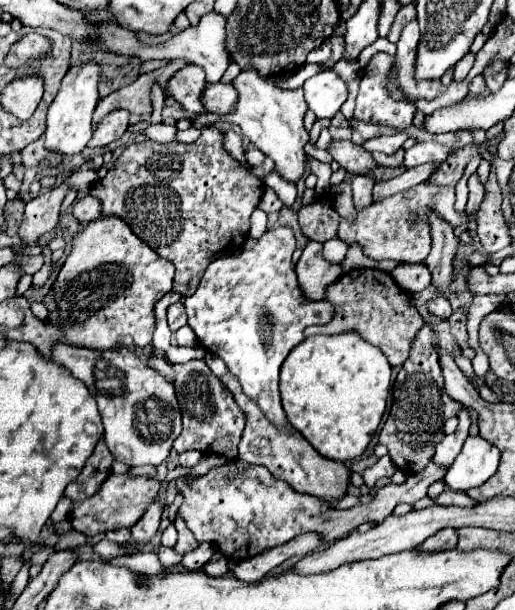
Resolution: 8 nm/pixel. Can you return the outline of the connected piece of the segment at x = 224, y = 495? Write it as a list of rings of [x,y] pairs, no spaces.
[[[240,459],[226,461],[220,467],[210,469],[206,475],[186,481],[184,477],[176,481],[176,491],[184,497],[180,505],[180,515],[188,529],[194,533],[198,543],[214,543],[214,547],[232,561],[244,561],[268,547],[284,545],[302,533],[318,533],[324,545],[334,543],[358,525],[368,521],[378,521],[388,517],[398,503],[414,503],[426,497],[428,487],[446,475],[442,465],[430,461],[422,471],[410,475],[400,485],[386,485],[376,491],[374,499],[366,505],[356,505],[352,509],[328,509],[312,495],[300,495],[288,487],[288,483],[274,479],[266,467],[252,465]]]

